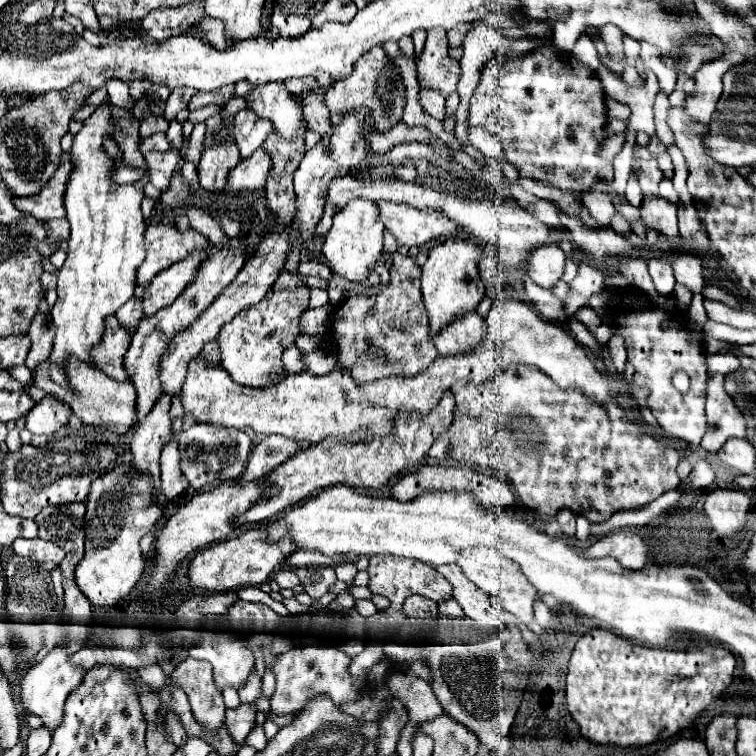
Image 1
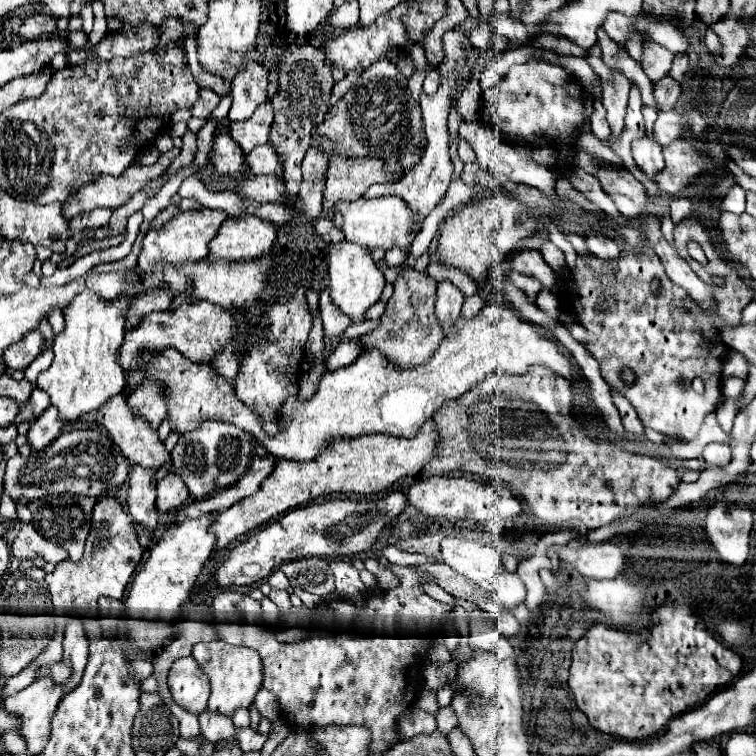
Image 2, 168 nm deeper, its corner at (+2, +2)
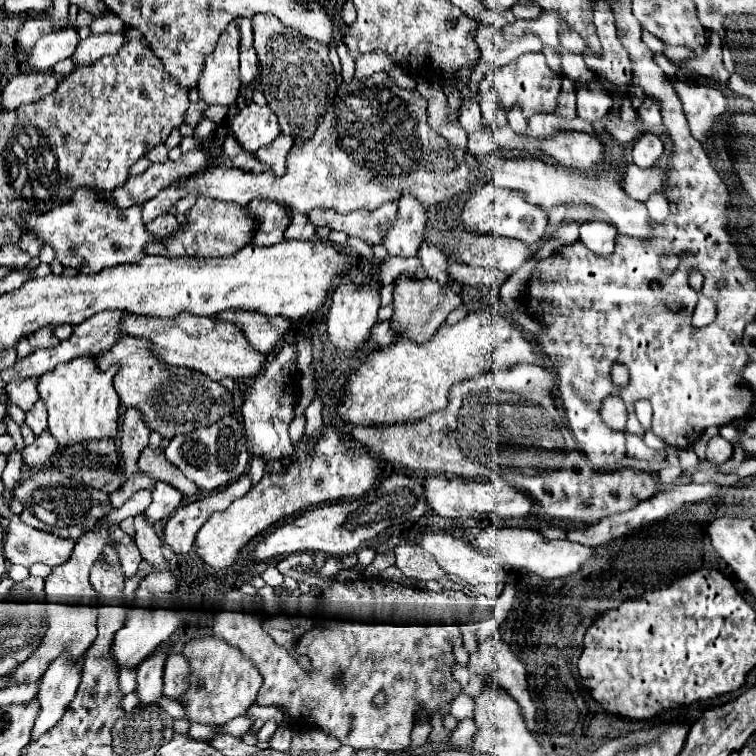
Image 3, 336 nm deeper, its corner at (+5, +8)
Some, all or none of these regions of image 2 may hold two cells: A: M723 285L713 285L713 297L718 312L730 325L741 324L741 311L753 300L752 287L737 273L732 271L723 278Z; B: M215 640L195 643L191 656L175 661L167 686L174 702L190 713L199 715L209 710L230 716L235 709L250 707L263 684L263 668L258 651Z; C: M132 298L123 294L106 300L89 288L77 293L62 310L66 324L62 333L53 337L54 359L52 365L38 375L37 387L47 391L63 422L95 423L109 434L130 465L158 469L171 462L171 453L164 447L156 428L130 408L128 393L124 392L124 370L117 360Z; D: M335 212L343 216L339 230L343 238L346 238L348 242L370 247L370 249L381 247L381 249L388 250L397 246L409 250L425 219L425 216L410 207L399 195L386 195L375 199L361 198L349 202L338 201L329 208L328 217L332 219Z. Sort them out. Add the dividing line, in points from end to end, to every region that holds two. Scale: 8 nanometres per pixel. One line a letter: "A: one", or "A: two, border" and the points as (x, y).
A: one
B: two, border (190, 656), (199, 664), (208, 677), (210, 692), (207, 700), (207, 709)
C: two, border (123, 392), (120, 391), (114, 394), (96, 409), (84, 413), (79, 420)
D: one

